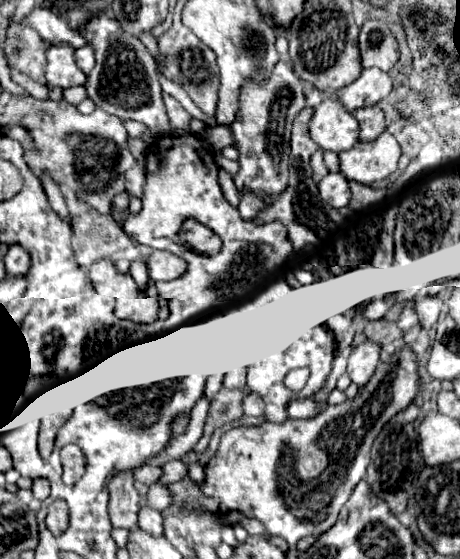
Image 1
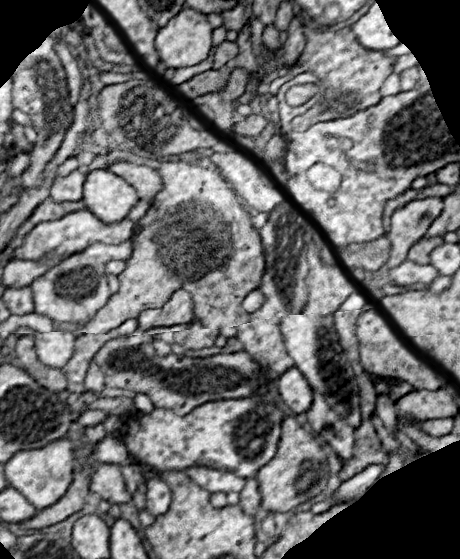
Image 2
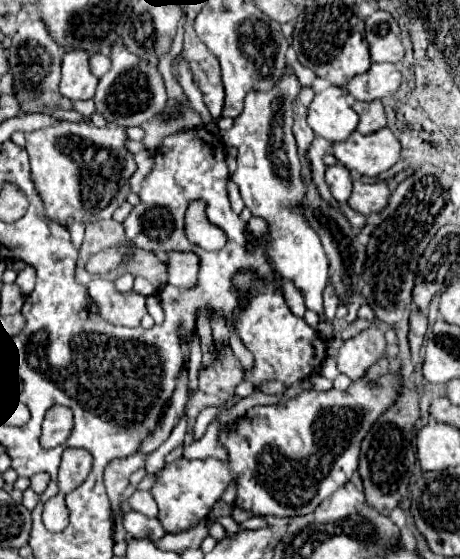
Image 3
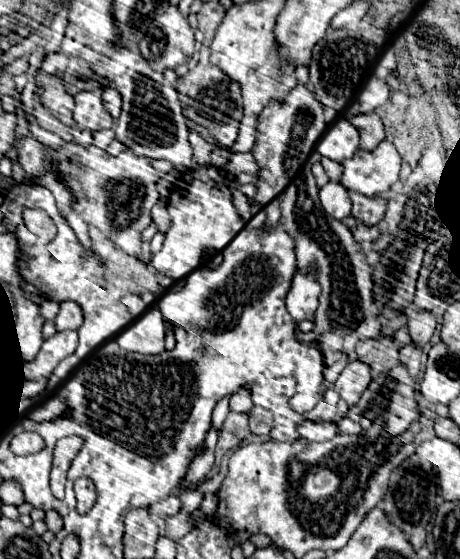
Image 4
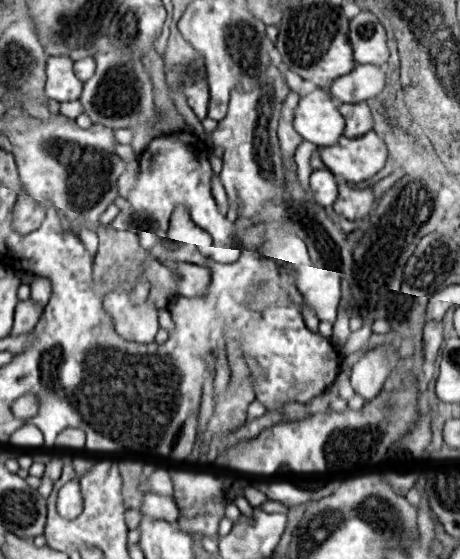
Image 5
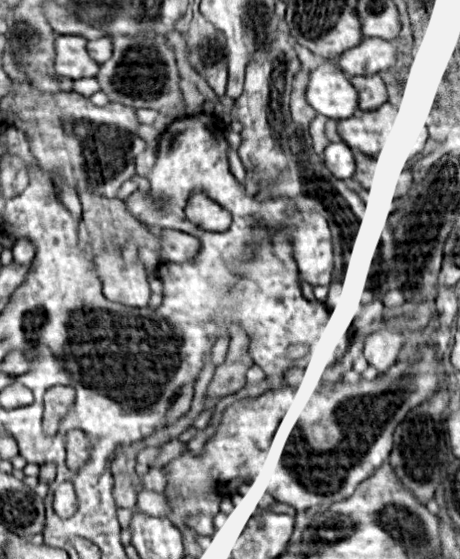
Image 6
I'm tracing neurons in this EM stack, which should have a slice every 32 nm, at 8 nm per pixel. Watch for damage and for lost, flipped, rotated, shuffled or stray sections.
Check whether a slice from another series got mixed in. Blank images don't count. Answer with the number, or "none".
2

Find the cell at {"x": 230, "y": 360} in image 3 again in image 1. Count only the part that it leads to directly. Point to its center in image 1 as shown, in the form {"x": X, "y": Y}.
{"x": 228, "y": 408}

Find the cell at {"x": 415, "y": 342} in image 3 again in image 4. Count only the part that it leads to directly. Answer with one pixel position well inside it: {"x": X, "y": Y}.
{"x": 422, "y": 324}

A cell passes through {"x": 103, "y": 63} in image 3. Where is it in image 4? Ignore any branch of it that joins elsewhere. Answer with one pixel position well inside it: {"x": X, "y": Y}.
{"x": 112, "y": 101}

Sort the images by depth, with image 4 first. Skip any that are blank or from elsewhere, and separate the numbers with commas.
4, 1, 6, 5, 3

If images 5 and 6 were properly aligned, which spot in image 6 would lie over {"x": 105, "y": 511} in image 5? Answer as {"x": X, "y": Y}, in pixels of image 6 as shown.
{"x": 100, "y": 509}

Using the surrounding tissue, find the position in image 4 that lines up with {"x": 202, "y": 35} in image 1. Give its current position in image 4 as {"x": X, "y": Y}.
{"x": 227, "y": 71}

